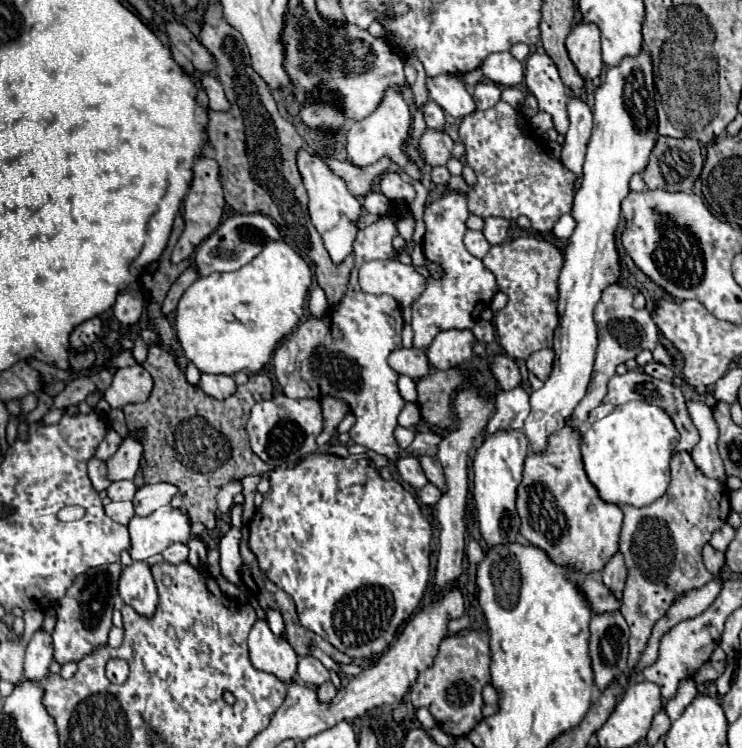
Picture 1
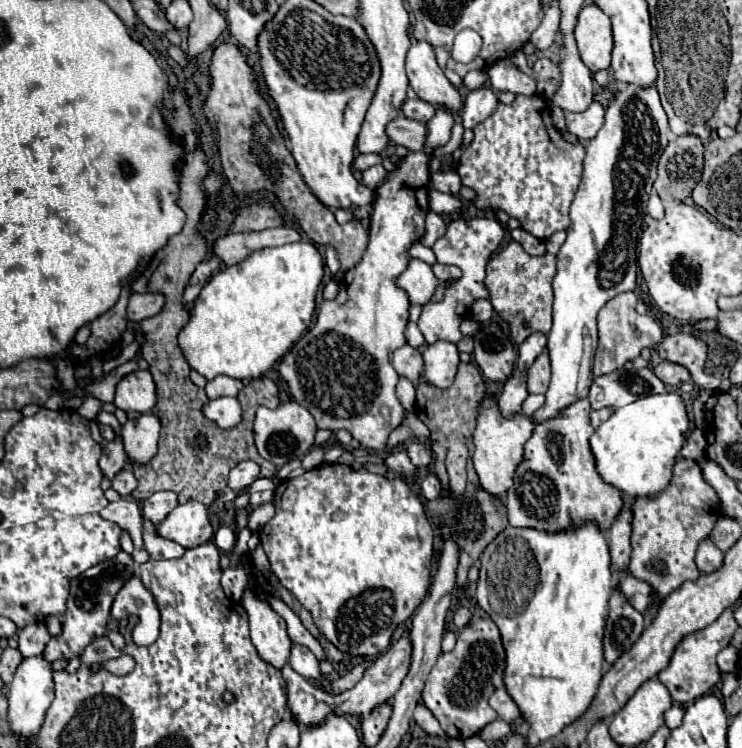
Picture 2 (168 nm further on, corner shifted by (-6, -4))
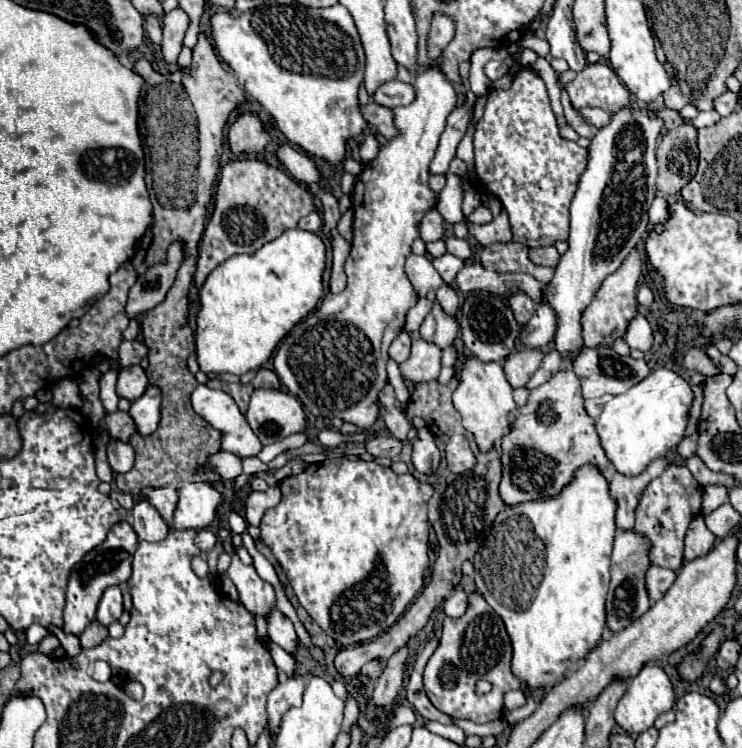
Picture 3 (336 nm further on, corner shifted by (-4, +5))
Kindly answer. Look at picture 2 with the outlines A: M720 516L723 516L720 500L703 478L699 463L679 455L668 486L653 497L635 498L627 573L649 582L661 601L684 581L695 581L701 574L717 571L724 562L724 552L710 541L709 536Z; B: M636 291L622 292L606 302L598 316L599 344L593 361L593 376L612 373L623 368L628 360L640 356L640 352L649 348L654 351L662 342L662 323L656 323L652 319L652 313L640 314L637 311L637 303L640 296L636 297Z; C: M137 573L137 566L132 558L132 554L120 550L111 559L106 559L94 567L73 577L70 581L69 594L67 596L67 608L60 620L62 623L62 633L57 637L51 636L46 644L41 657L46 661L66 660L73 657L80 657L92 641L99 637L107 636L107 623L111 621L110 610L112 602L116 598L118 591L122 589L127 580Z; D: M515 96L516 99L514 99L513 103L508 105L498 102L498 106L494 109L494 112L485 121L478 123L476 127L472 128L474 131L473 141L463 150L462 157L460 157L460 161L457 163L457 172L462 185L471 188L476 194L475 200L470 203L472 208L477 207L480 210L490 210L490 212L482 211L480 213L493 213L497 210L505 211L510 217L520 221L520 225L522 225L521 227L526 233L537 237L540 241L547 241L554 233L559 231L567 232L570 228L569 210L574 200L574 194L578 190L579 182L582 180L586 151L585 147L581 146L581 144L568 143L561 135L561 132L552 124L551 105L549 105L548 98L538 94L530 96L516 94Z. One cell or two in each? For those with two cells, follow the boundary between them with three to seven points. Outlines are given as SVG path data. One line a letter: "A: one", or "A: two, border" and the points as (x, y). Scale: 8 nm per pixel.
A: two, border (708, 537), (705, 536), (698, 543), (694, 554), (694, 564), (700, 574)
B: one
C: one
D: one

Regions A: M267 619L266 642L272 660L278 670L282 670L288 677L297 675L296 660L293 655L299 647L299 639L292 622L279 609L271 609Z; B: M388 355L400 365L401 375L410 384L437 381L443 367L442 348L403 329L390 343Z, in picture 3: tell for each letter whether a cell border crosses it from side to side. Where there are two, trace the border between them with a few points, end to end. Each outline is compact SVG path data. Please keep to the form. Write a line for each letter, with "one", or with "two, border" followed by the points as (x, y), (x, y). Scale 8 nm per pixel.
A: two, border (268, 642), (273, 641), (277, 643), (292, 655)
B: two, border (412, 336), (409, 356), (399, 364)

